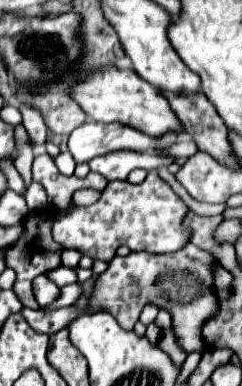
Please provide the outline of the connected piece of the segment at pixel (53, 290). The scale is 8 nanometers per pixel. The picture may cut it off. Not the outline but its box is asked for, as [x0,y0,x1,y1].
[34,275,60,307]

